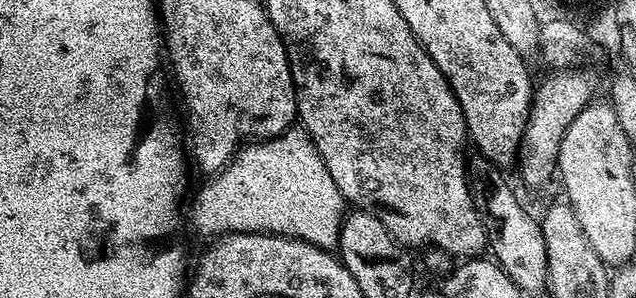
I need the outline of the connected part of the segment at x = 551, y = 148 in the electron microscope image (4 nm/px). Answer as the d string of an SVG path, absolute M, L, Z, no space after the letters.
M555 70L541 84L535 86L534 96L530 98L530 116L522 134L521 142L516 152L516 168L522 174L522 179L528 186L534 187L542 183L551 174L555 174L558 166L560 145L564 141L564 133L568 125L591 102L590 83L581 70Z

